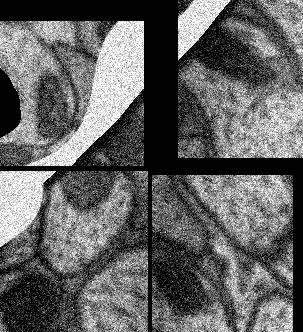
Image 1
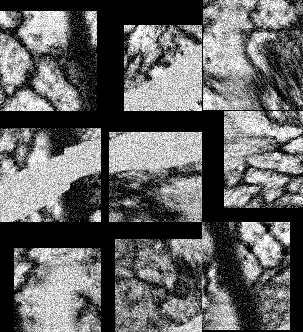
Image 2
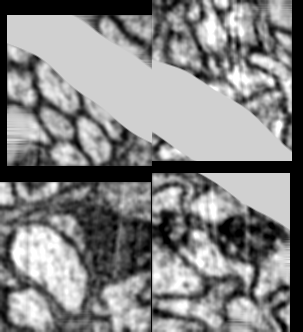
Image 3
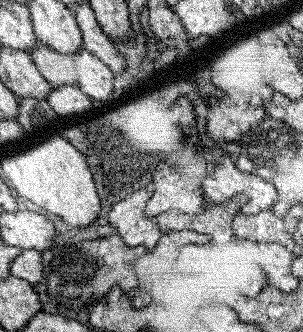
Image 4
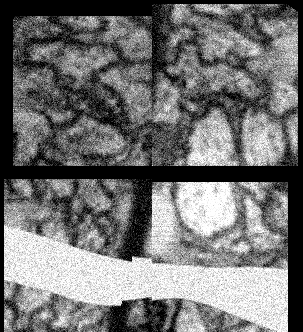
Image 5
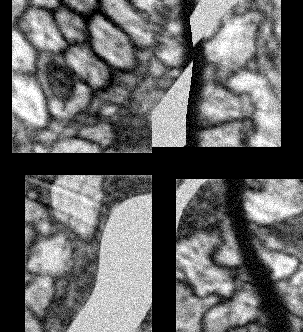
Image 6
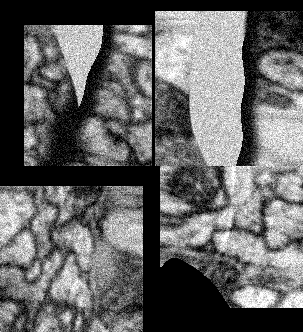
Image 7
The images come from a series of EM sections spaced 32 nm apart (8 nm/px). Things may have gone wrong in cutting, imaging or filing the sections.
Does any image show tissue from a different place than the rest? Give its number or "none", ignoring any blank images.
1

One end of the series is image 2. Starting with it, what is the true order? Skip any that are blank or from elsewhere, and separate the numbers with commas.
2, 5, 3, 6, 4, 7

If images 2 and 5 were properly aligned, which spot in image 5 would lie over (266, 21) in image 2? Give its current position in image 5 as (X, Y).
(41, 123)

